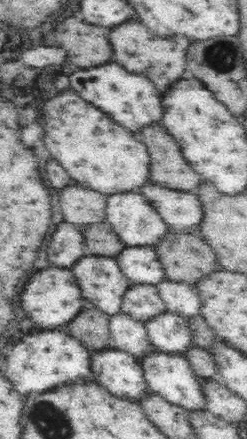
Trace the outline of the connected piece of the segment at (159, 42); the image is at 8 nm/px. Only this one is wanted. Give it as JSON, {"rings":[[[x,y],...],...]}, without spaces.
{"rings":[[[127,23],[127,25],[119,25],[111,31],[111,43],[115,49],[115,57],[113,57],[115,63],[119,63],[127,71],[143,73],[143,75],[151,77],[151,81],[155,81],[157,89],[161,93],[165,93],[173,87],[173,83],[177,83],[181,79],[181,75],[185,71],[187,47],[191,41],[187,37],[173,37],[173,39],[155,37],[153,33],[149,33],[145,29],[143,23]]]}

